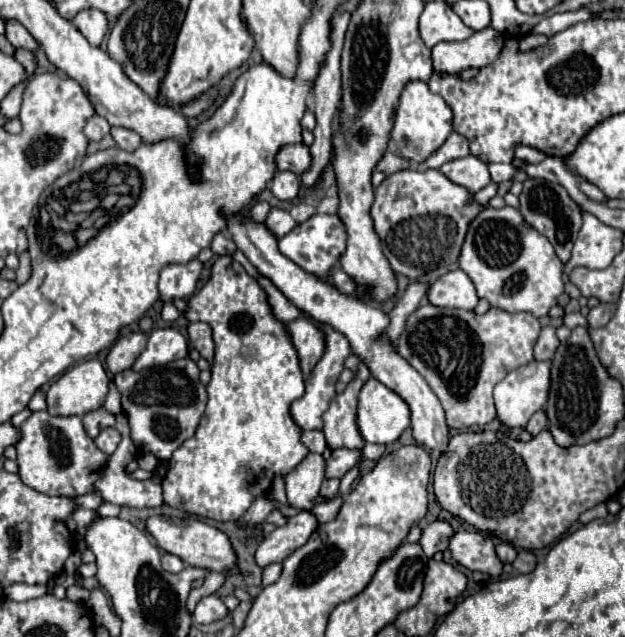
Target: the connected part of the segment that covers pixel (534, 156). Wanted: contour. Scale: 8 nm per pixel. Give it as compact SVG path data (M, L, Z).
M518 147L516 159L536 165L536 163L542 163L542 159L546 159L546 155L542 155L542 151L534 151L534 147Z

